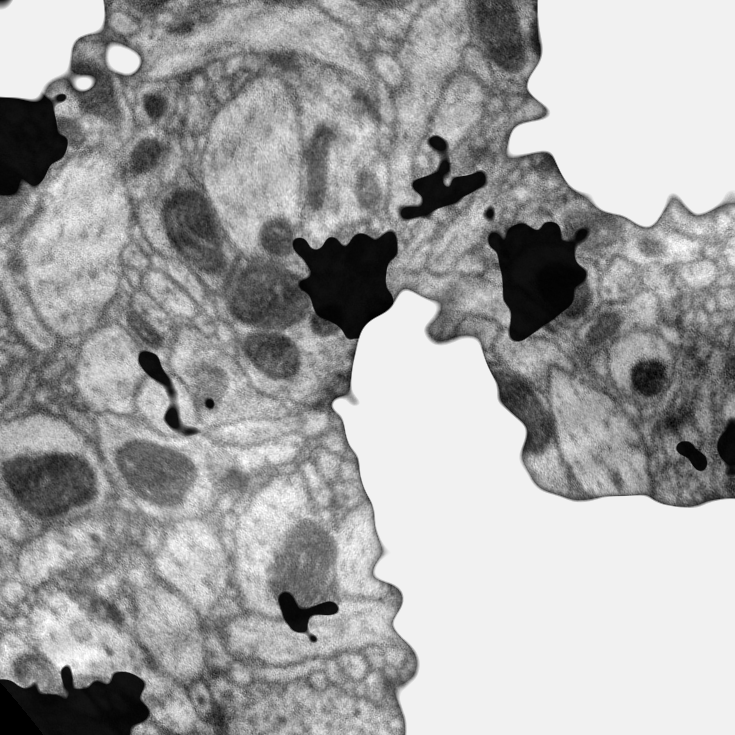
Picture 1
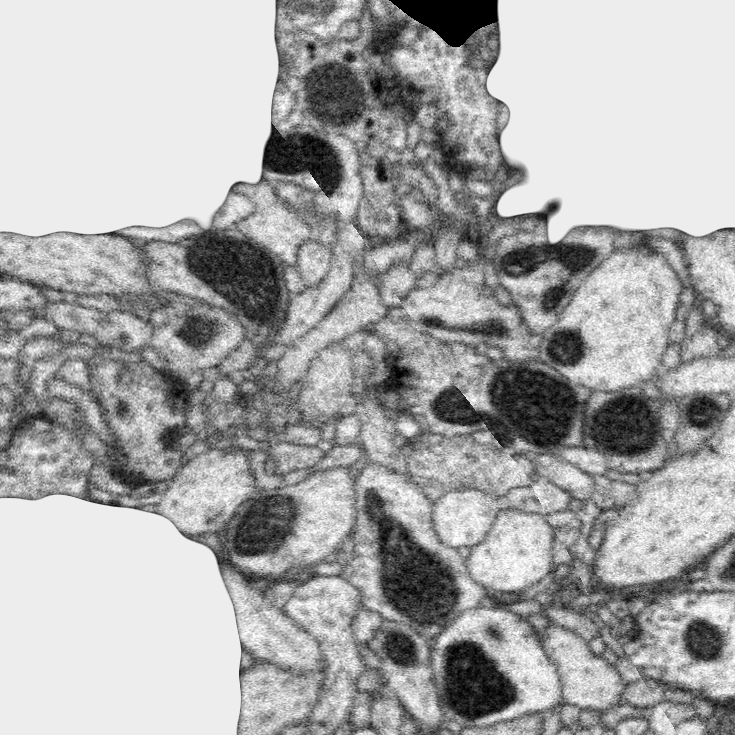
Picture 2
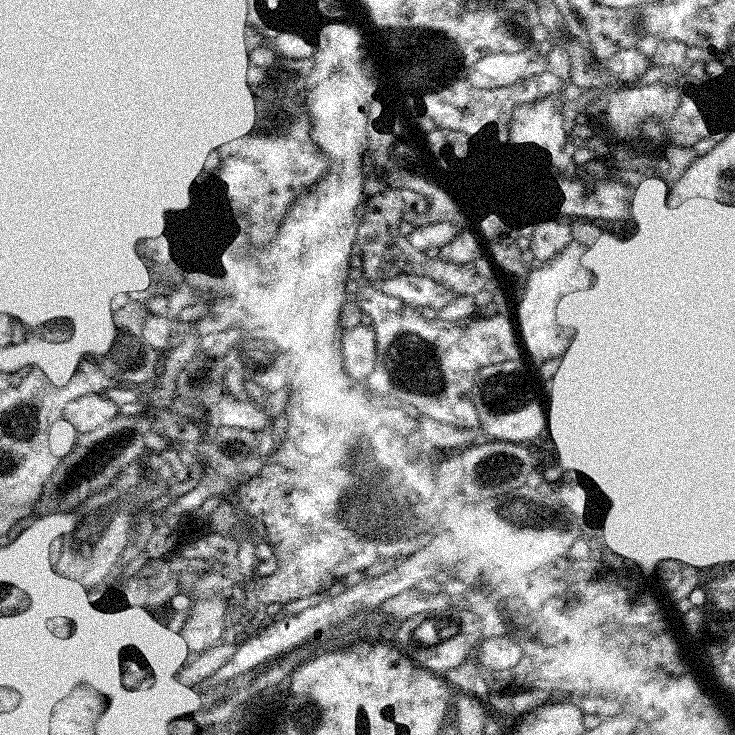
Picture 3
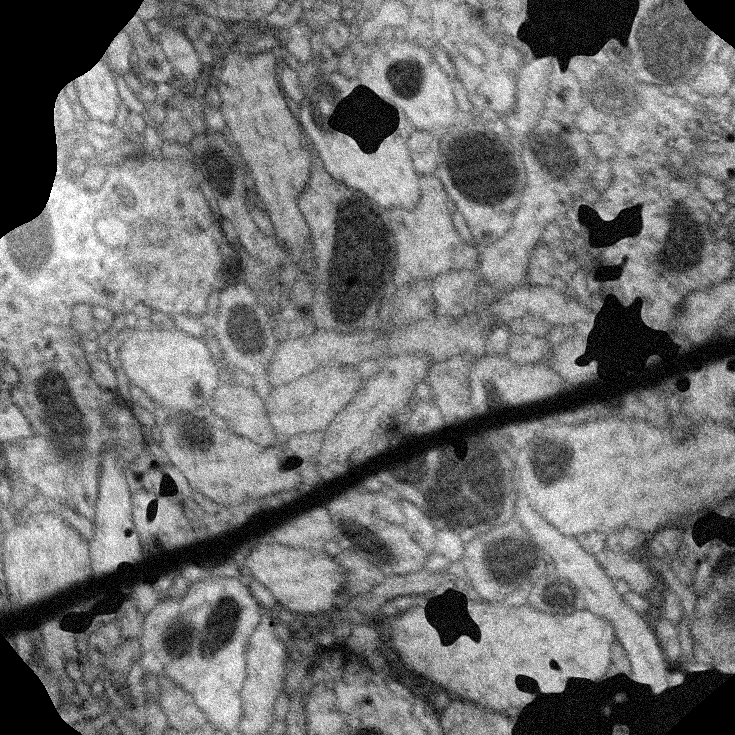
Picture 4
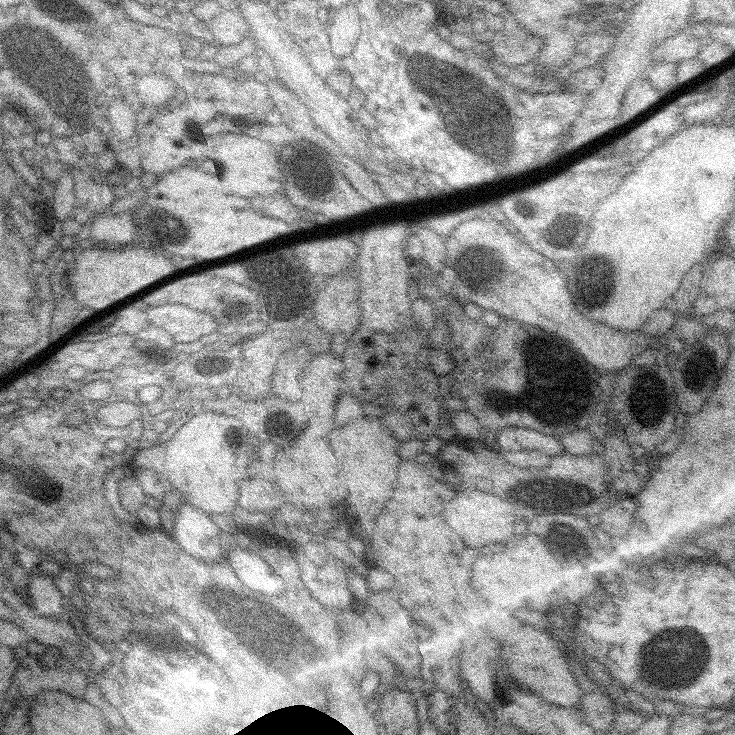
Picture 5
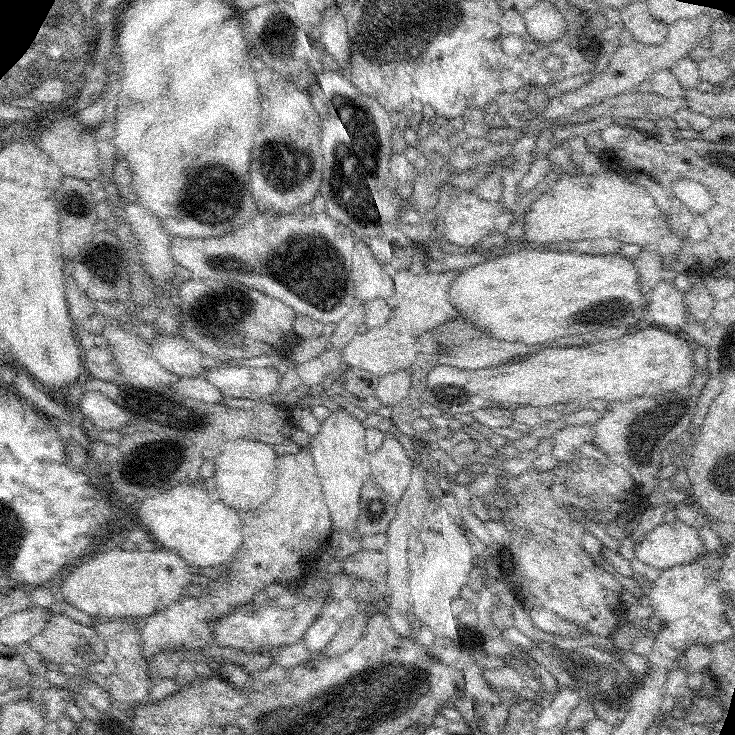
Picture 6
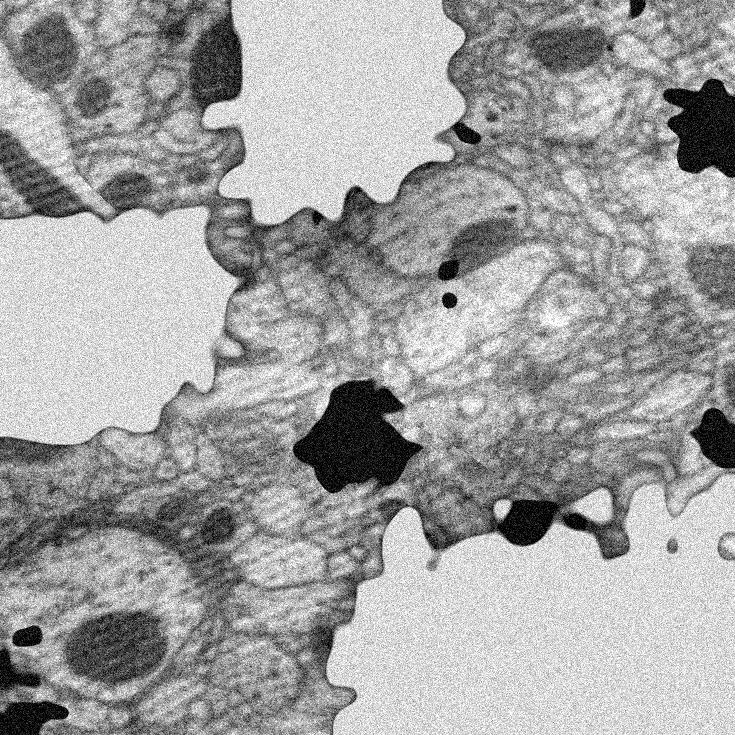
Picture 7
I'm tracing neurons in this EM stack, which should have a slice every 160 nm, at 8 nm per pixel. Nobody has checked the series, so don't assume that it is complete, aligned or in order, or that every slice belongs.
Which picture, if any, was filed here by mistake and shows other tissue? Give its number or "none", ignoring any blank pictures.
3

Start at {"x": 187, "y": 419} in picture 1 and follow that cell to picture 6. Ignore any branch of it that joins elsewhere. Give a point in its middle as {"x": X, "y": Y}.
{"x": 248, "y": 473}

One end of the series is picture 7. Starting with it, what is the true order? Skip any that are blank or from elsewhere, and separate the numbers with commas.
7, 6, 5, 4, 2, 1

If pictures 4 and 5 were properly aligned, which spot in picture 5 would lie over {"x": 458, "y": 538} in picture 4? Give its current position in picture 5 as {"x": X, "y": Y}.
{"x": 581, "y": 435}

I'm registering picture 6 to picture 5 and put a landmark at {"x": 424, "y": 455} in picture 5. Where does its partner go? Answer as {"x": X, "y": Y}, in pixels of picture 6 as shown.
{"x": 308, "y": 441}

